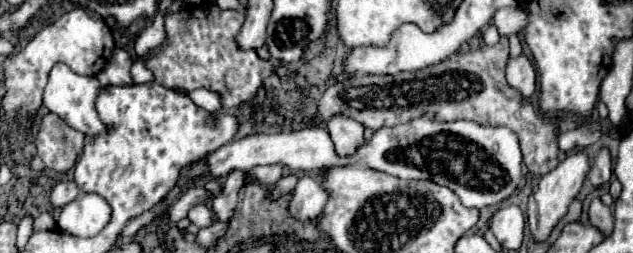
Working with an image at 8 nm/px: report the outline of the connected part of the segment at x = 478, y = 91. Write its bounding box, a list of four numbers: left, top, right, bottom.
[308,38,566,176]

